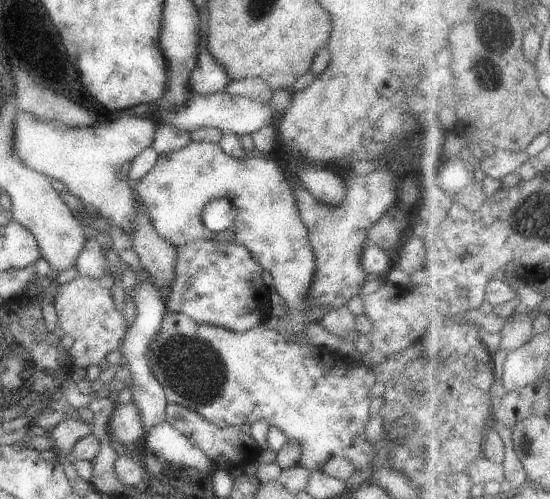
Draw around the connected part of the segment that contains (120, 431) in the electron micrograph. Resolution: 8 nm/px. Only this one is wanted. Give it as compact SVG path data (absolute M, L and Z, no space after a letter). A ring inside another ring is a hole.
M134 401L117 404L109 422L109 431L114 440L125 447L136 446L139 439L147 432L142 414Z

